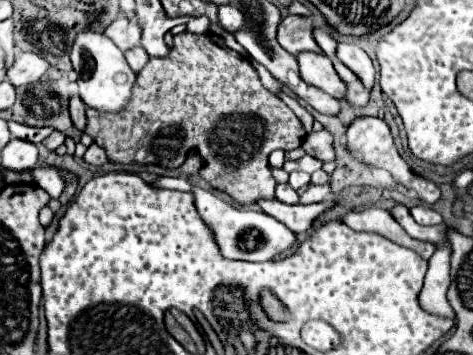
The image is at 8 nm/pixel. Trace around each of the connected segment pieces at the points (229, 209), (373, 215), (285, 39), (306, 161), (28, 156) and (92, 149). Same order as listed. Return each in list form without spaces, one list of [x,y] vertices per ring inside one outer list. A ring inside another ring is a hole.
[[[159,178],[153,182],[157,188],[167,188],[167,190],[181,190],[181,192],[191,192],[195,196],[195,208],[203,220],[203,224],[211,226],[211,234],[215,236],[215,244],[219,252],[225,258],[231,260],[247,260],[247,262],[265,262],[275,258],[277,254],[285,252],[295,244],[295,234],[281,224],[279,220],[267,216],[265,212],[259,210],[249,210],[249,208],[237,208],[231,206],[229,202],[217,198],[213,192],[207,192],[199,186],[193,186],[187,178]]]
[[[367,208],[367,210],[361,210],[361,212],[347,212],[343,216],[343,222],[351,228],[355,228],[357,231],[365,232],[377,232],[377,234],[383,234],[411,250],[415,250],[417,254],[421,254],[421,257],[429,260],[435,252],[435,245],[428,242],[429,248],[426,251],[426,242],[423,240],[413,240],[411,236],[407,236],[407,233],[386,210],[381,208]]]
[[[289,14],[285,20],[281,20],[277,30],[277,40],[293,56],[297,56],[299,52],[321,52],[321,48],[313,38],[311,18],[305,16]]]
[[[303,156],[301,160],[297,160],[297,162],[285,162],[285,166],[283,166],[283,170],[287,170],[287,172],[293,172],[293,170],[307,172],[308,174],[312,174],[315,171],[322,168],[323,163],[312,156]]]
[[[17,138],[1,150],[1,164],[9,172],[29,172],[35,168],[37,158],[37,146]]]
[[[91,144],[91,146],[87,148],[87,152],[85,152],[83,160],[85,160],[87,164],[101,166],[101,164],[105,164],[107,162],[107,154],[105,154],[105,150],[103,150],[101,146],[97,146],[97,144]]]

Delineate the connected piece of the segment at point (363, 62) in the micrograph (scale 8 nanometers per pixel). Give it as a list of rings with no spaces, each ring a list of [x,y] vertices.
[[[339,42],[335,54],[337,54],[337,58],[339,58],[351,72],[355,72],[355,74],[363,80],[363,84],[365,84],[367,88],[373,86],[373,80],[375,80],[373,62],[371,62],[371,58],[369,58],[359,46]]]

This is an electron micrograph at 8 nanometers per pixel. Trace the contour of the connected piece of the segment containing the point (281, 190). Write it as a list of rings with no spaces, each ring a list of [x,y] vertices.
[[[277,184],[275,198],[285,204],[299,204],[299,194],[289,184]]]

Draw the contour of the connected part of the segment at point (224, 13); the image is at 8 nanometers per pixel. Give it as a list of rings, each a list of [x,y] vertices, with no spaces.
[[[219,6],[219,24],[229,34],[235,34],[235,32],[239,32],[239,28],[245,28],[243,14],[235,6]]]

